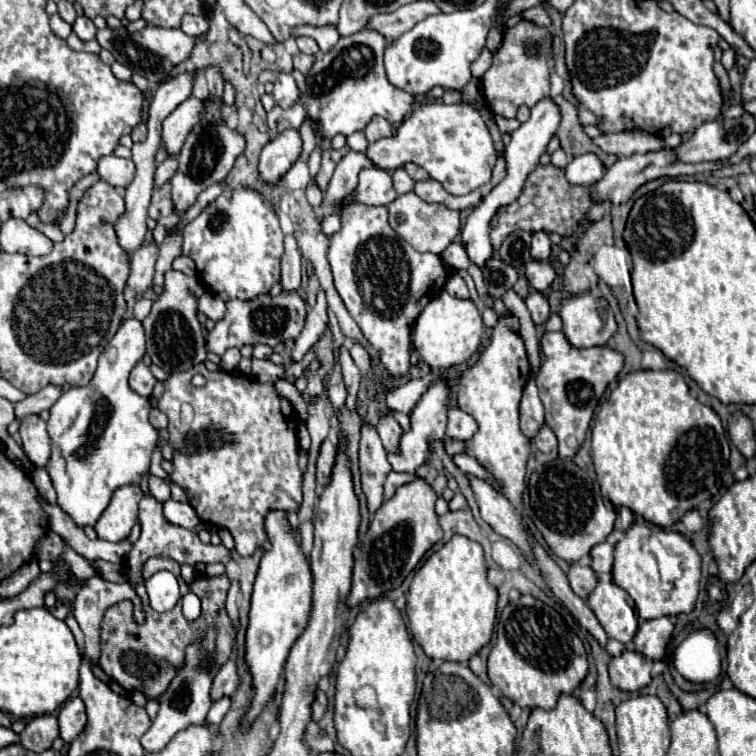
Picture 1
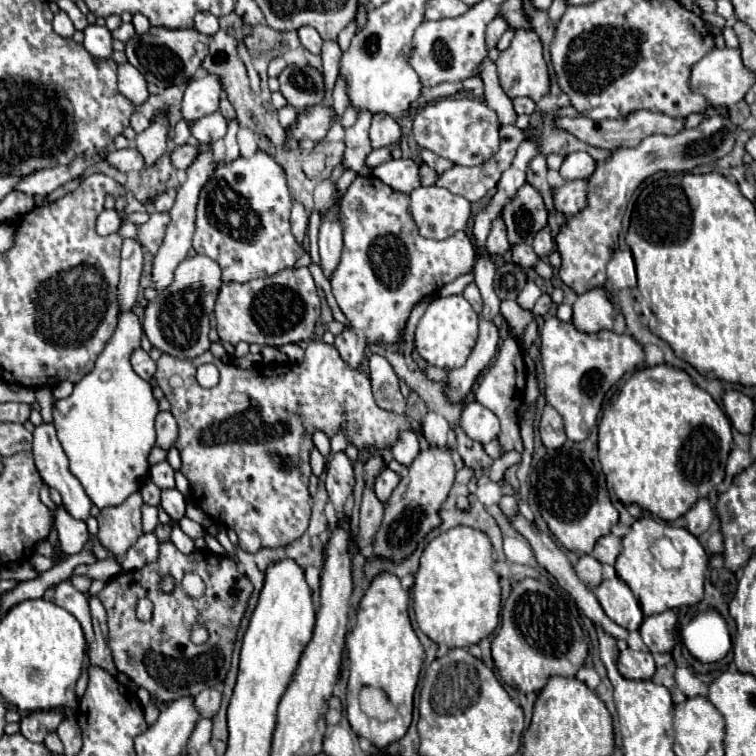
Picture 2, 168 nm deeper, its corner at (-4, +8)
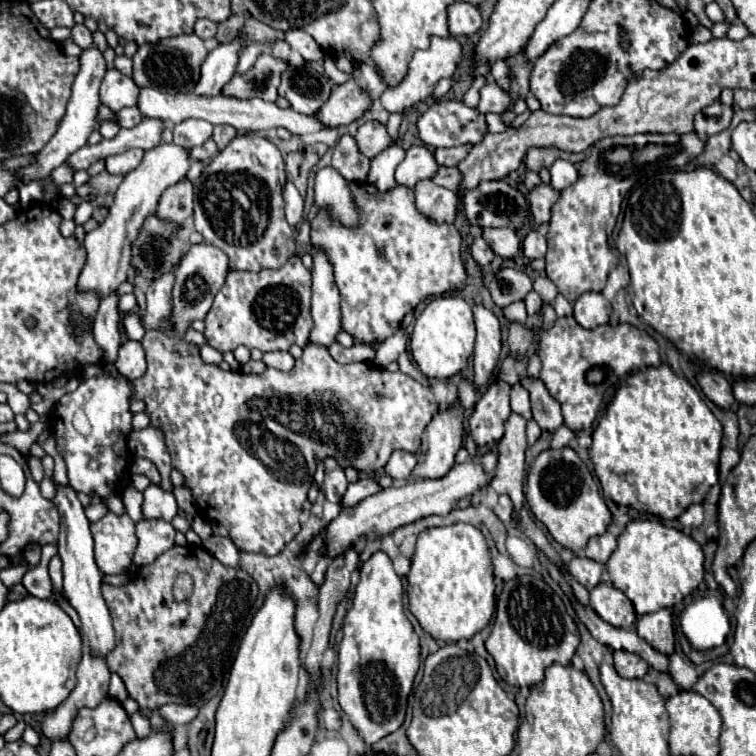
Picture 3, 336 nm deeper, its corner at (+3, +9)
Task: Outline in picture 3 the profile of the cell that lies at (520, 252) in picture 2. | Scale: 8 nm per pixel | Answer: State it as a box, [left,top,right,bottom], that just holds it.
[481,228,519,258]

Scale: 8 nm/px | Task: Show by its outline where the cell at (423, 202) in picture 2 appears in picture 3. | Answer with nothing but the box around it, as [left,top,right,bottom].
[415,180,459,224]

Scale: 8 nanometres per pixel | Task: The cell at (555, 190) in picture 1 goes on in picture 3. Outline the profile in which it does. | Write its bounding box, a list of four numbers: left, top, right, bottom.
[471,236,495,266]

